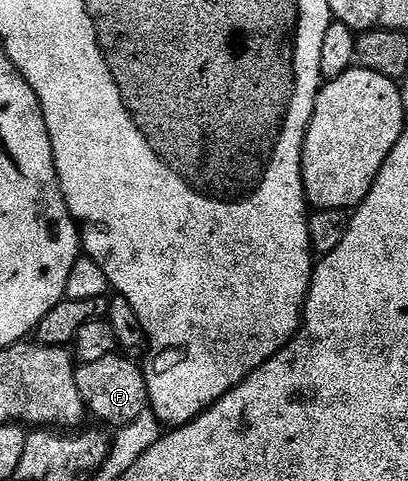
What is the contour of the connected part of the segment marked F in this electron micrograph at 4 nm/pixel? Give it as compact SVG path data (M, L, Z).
M113 354L106 358L101 358L98 362L89 364L80 364L76 369L76 381L78 382L78 394L82 394L82 402L89 413L92 412L101 420L99 423L112 424L113 429L126 426L138 418L138 414L149 411L148 402L148 378L143 367L139 368L135 359L129 358L123 354Z

